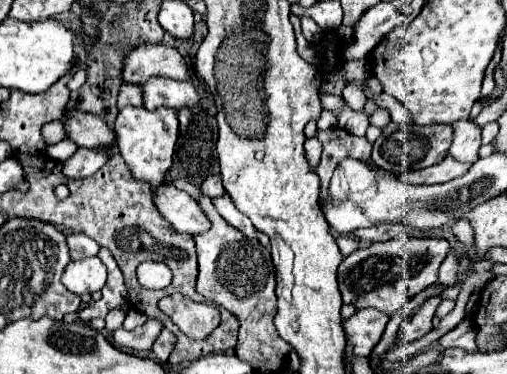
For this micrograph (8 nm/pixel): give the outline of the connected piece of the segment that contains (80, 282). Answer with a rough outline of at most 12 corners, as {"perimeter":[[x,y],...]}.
{"perimeter":[[99,257],[71,261],[63,285],[75,295],[101,291]]}

